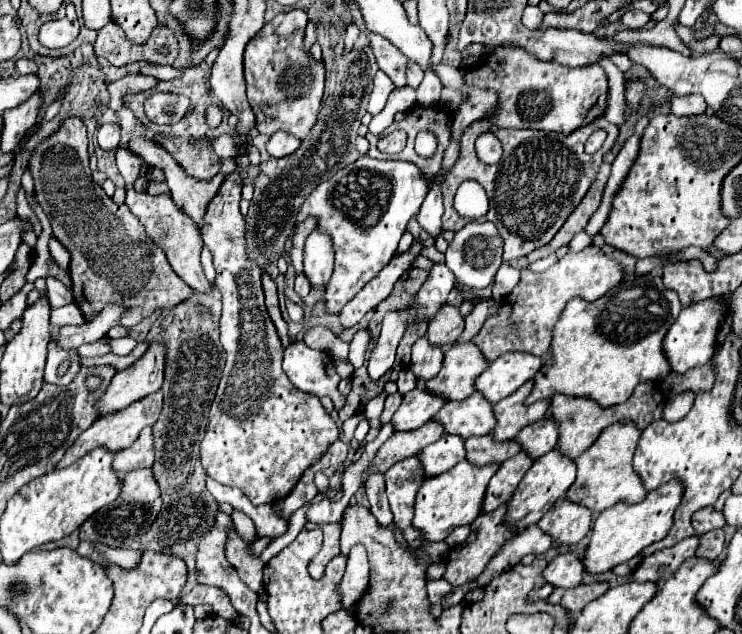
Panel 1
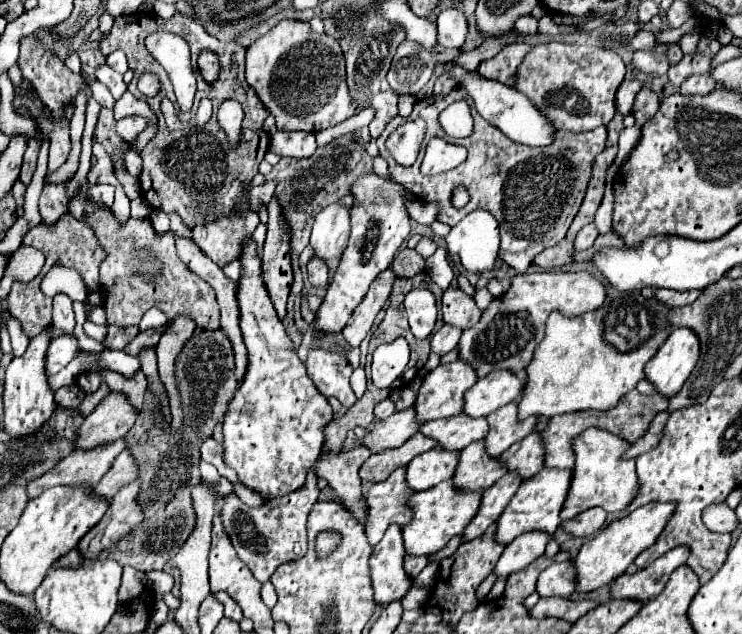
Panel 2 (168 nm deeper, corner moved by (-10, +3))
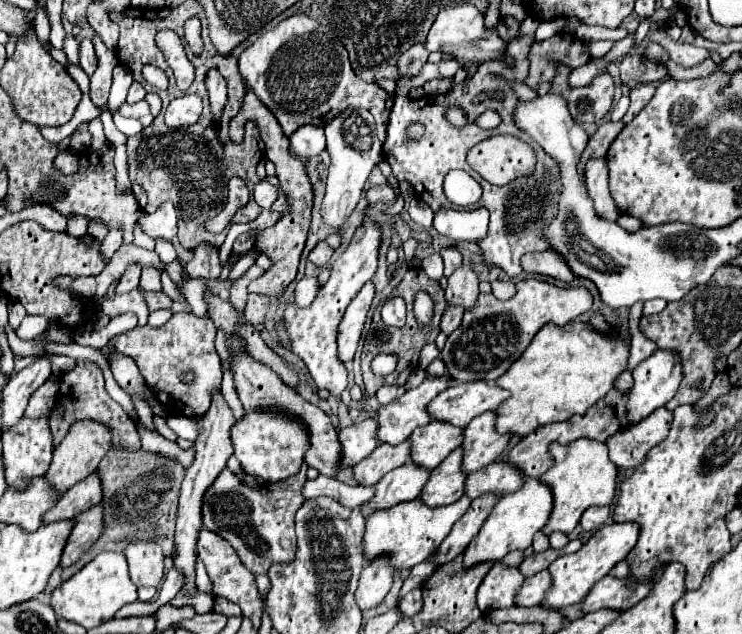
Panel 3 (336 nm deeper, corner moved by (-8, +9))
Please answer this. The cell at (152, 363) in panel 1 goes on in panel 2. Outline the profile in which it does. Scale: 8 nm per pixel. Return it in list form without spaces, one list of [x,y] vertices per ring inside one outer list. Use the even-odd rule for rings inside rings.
[[[109,393],[77,431],[75,449],[91,451],[127,435],[137,419],[135,409],[121,393]]]

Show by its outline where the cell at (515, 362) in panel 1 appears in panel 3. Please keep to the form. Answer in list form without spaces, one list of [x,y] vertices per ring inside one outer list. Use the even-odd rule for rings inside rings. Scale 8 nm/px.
[[[487,381],[455,383],[439,393],[429,403],[429,413],[435,419],[447,421],[457,427],[469,425],[469,421],[485,411],[495,411],[511,393]]]

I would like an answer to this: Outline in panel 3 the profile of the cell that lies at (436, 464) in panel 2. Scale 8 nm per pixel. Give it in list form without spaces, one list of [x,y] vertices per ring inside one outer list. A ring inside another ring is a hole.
[[[405,463],[399,469],[389,471],[379,483],[373,501],[369,501],[367,511],[377,511],[393,507],[401,501],[409,501],[421,493],[425,481],[429,481],[431,469],[423,469],[417,463]]]

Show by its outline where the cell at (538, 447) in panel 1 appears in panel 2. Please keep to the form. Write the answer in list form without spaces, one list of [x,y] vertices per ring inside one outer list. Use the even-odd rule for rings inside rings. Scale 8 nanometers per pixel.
[[[531,433],[513,447],[509,447],[501,457],[501,465],[507,467],[507,471],[515,471],[523,481],[531,479],[543,469],[543,443],[539,433]]]

